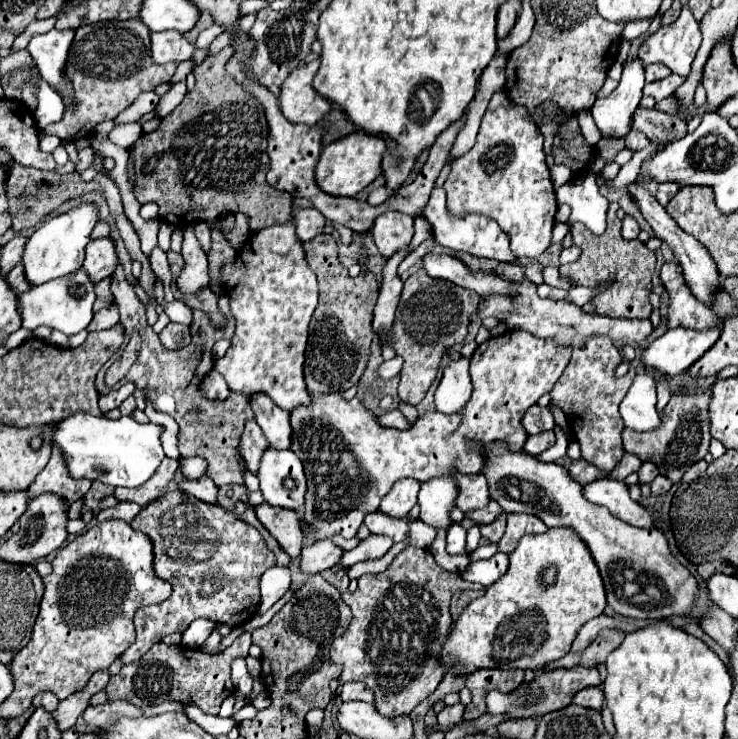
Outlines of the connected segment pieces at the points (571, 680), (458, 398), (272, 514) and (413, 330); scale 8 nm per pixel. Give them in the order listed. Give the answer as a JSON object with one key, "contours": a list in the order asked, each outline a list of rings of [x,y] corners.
{"contours":[[[[582,665],[572,667],[572,669],[554,669],[554,671],[546,671],[540,677],[536,677],[532,683],[522,683],[520,689],[512,691],[512,695],[504,695],[500,691],[490,691],[486,703],[488,703],[488,713],[490,715],[500,715],[506,713],[512,719],[514,717],[542,717],[550,711],[558,711],[562,707],[568,707],[574,699],[574,695],[580,689],[586,687],[598,687],[602,685],[600,675],[596,669],[586,669]]],[[[460,357],[458,361],[450,361],[450,365],[444,367],[444,377],[434,395],[438,411],[456,413],[464,409],[464,403],[468,403],[472,393],[468,365],[470,361],[466,357]]],[[[262,503],[254,507],[258,521],[270,531],[270,535],[278,541],[278,545],[294,559],[302,551],[302,531],[300,519],[294,511],[284,511],[278,507],[268,507]]],[[[418,269],[412,277],[406,279],[390,337],[390,345],[394,347],[394,351],[404,357],[404,367],[400,373],[402,379],[398,387],[400,401],[418,405],[424,399],[436,377],[444,351],[464,341],[468,319],[476,311],[478,303],[480,295],[476,291],[458,287],[444,279],[432,279],[426,275],[424,269]]]]}

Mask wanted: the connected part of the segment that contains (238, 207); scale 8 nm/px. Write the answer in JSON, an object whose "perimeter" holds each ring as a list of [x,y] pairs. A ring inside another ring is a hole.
{"perimeter":[[[228,45],[196,67],[192,71],[196,77],[194,89],[172,113],[160,119],[160,127],[154,133],[142,135],[130,149],[121,148],[110,140],[90,143],[92,149],[111,150],[119,154],[117,165],[110,173],[111,179],[122,193],[124,213],[130,217],[128,221],[140,235],[146,257],[152,247],[156,247],[156,235],[162,221],[144,221],[139,214],[139,203],[156,203],[162,211],[162,219],[172,225],[188,225],[186,221],[214,221],[224,213],[246,213],[250,233],[256,233],[270,225],[288,223],[290,219],[292,197],[266,183],[268,125],[264,107],[224,69],[232,49],[234,47]],[[129,153],[130,159],[134,159],[136,171],[134,194],[127,175]]]}

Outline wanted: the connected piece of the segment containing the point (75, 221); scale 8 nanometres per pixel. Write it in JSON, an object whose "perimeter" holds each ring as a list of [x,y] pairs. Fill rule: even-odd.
{"perimeter":[[[82,203],[80,207],[46,221],[32,233],[32,237],[26,241],[24,253],[22,253],[22,265],[24,265],[24,275],[26,275],[28,283],[42,285],[46,281],[72,275],[74,271],[78,271],[82,267],[84,247],[88,245],[90,233],[98,221],[96,213],[98,213],[96,205]]]}

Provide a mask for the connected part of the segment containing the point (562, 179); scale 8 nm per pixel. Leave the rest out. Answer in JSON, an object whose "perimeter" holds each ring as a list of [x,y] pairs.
{"perimeter":[[[554,164],[549,168],[549,170],[553,187],[555,189],[572,180],[573,173],[571,169],[565,165]]]}

